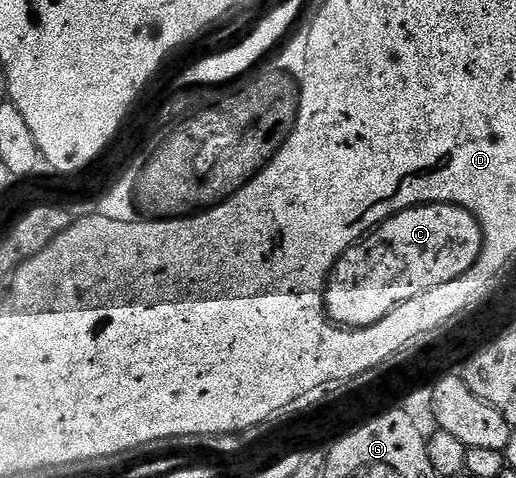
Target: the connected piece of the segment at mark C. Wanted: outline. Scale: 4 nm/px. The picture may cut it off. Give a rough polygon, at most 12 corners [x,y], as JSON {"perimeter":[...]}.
{"perimeter":[[414,205],[340,255],[326,314],[347,329],[459,281],[482,228]]}

